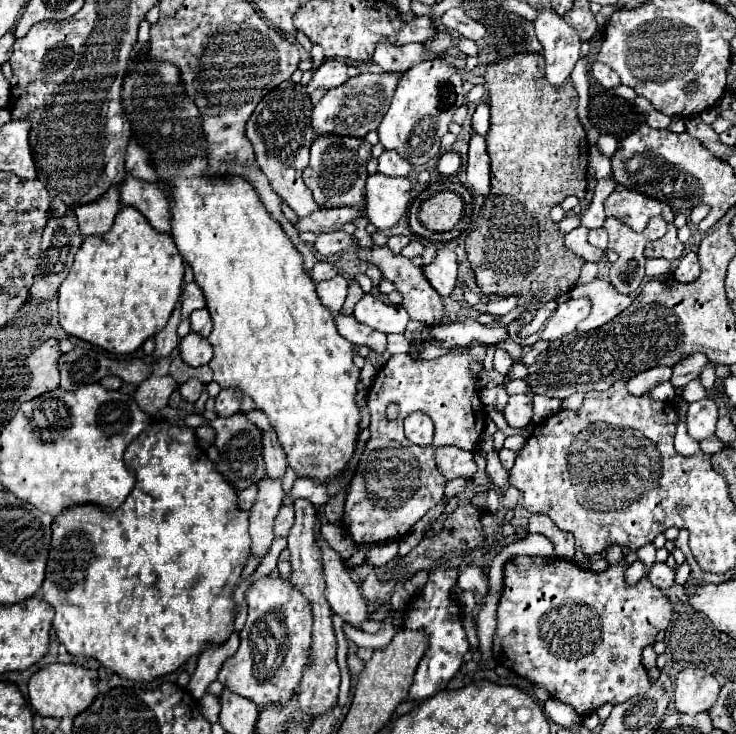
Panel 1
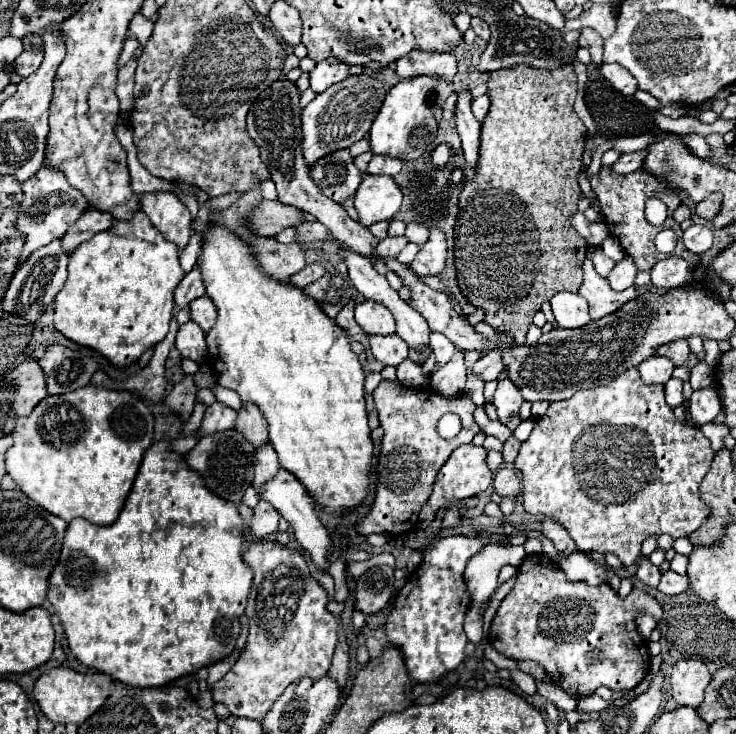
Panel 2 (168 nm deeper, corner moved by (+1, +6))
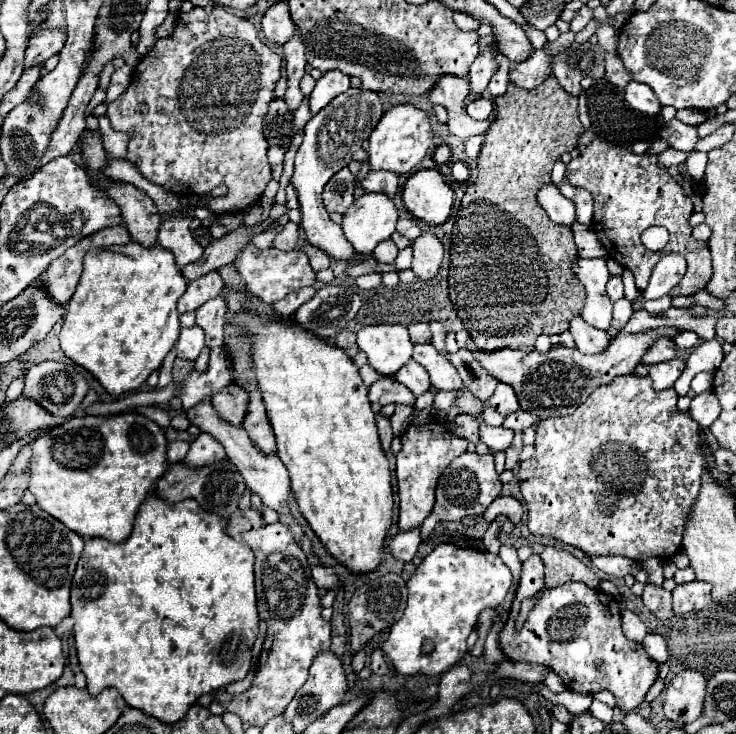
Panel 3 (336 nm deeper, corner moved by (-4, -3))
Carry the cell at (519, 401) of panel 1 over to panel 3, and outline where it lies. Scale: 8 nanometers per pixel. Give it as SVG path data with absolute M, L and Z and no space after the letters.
M500 382L500 384L496 386L496 390L494 390L494 394L490 396L488 404L490 404L496 412L500 412L502 416L510 416L512 412L520 410L514 388L508 386L508 384L504 384L504 382Z

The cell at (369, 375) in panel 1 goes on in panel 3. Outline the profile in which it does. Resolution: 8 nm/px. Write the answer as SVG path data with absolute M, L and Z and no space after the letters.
M380 378L368 388L370 402L376 406L386 406L391 403L414 406L416 397L406 386L393 378Z

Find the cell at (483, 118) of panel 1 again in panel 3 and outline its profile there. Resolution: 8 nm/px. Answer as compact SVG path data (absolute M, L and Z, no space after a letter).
M476 98L476 100L468 102L466 108L468 108L468 114L470 114L474 120L486 120L486 118L492 114L494 104L492 104L492 100L488 100L488 98Z

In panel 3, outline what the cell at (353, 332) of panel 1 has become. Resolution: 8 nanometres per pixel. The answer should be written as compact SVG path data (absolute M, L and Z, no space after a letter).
M410 360L394 378L396 378L400 384L404 384L406 388L410 388L410 392L412 392L414 396L422 396L424 392L428 392L428 390L432 388L428 372L426 372L420 364L416 364L414 360Z

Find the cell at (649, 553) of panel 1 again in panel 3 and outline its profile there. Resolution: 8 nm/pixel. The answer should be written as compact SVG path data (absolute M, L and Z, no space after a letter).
M646 584L642 594L644 606L660 620L668 620L674 616L672 612L672 594L664 588L656 588L654 584Z

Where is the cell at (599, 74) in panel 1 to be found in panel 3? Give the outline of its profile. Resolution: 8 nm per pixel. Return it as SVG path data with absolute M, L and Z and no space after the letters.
M630 82L626 88L626 102L640 114L646 116L658 116L660 114L660 100L652 92L652 88L640 84L640 82Z

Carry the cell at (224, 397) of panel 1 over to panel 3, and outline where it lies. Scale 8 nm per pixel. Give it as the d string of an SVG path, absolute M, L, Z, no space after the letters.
M202 432L196 438L196 442L190 446L190 450L188 450L186 458L182 460L182 464L184 466L190 464L192 468L202 468L202 466L208 466L208 464L224 460L224 456L226 456L226 452L224 452L222 444L216 442L216 440L212 440L212 436L208 436L208 434Z

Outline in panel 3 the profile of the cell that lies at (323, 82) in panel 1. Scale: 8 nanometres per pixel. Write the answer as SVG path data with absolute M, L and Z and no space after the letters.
M330 70L326 72L314 86L308 104L310 104L310 112L318 114L324 106L328 106L338 94L346 92L350 88L350 78L344 72L338 70Z

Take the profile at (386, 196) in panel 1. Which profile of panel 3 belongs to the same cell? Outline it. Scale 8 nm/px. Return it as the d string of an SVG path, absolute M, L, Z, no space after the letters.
M362 194L342 216L340 226L344 238L356 248L356 252L372 254L372 250L396 230L398 210L388 196Z

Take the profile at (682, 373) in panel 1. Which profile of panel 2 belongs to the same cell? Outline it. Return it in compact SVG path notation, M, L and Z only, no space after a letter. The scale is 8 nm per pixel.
M685 339L681 341L675 341L675 343L667 343L663 347L659 347L659 353L657 355L663 355L667 359L673 361L675 367L679 365L685 365L689 361L689 355L691 355L691 349L689 349L689 343Z

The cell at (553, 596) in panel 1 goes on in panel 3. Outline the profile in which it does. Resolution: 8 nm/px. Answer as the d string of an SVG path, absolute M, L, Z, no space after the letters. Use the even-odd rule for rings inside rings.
M532 554L522 564L522 578L516 590L516 598L500 632L500 646L514 662L550 666L574 692L594 694L598 690L610 690L616 698L616 706L622 712L634 710L658 678L658 664L646 656L642 644L630 642L622 634L618 602L608 594L590 590L580 582L546 588L544 564L538 554ZM532 596L538 596L536 606L530 610L524 628L516 632L514 624L520 612L520 604Z

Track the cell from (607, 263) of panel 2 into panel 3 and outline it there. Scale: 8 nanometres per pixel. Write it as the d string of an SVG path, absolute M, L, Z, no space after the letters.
M612 276L612 278L610 278L610 282L608 282L608 288L606 288L606 292L608 292L608 296L610 296L610 300L612 300L612 302L620 300L620 298L624 296L622 278L620 278L620 276Z

